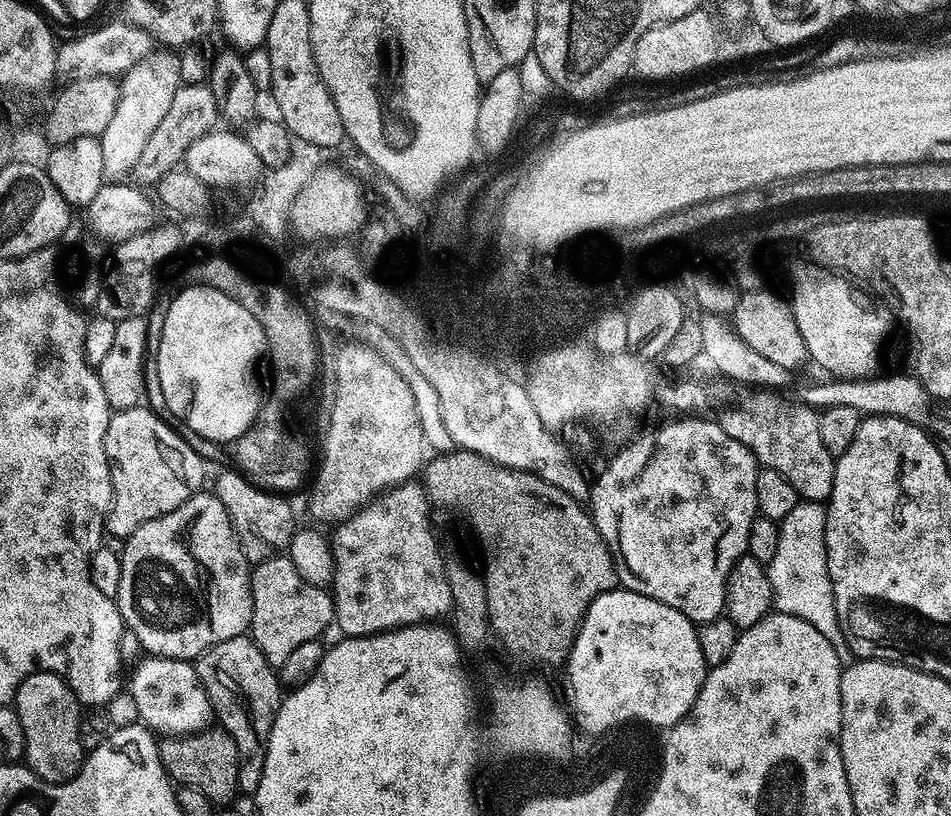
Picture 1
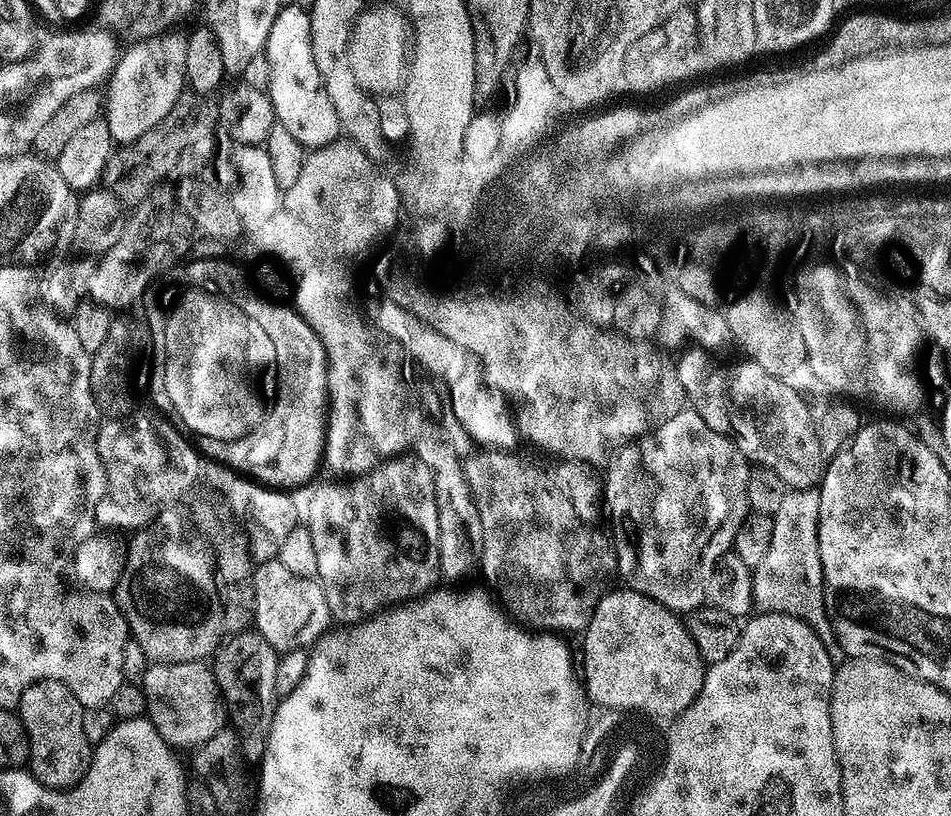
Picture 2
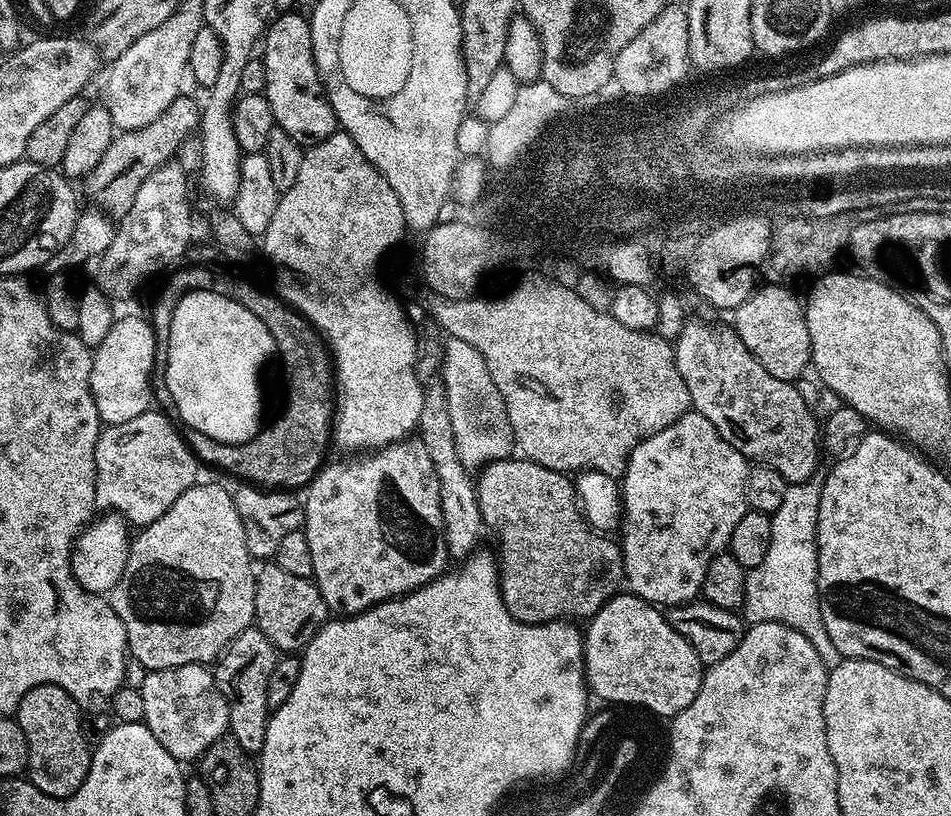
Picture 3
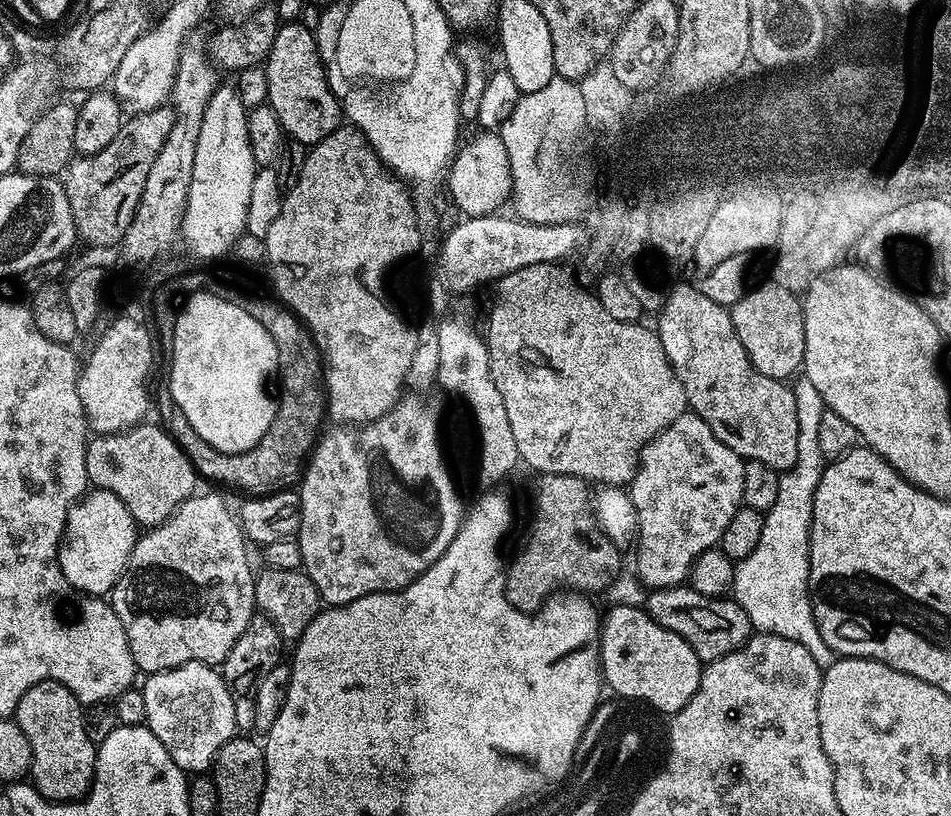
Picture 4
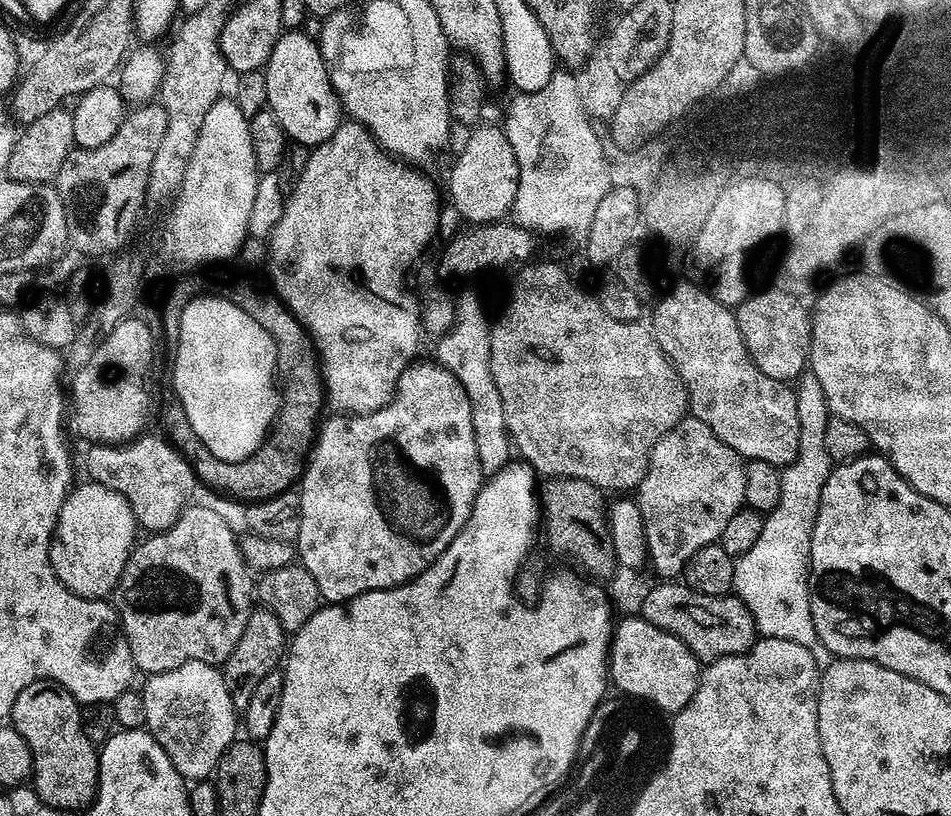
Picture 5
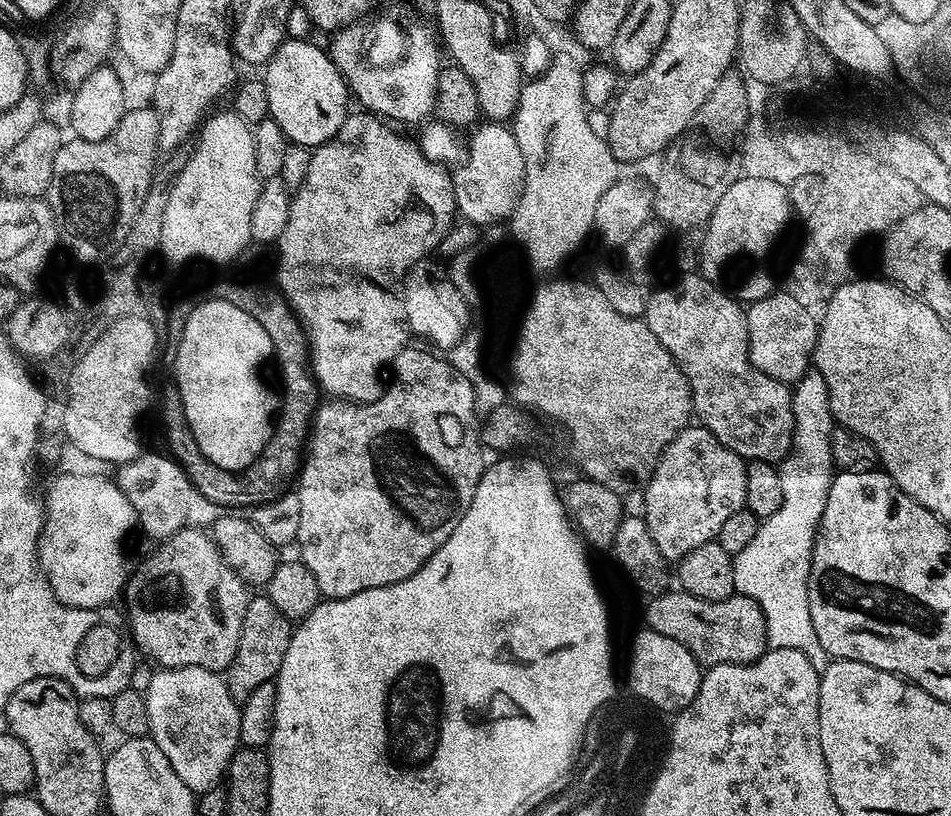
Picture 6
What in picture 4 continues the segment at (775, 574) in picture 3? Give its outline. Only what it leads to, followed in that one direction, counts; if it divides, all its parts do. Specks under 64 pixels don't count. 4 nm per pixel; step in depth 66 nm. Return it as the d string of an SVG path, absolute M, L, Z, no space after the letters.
M800 378L796 382L792 388L798 406L800 430L796 465L787 469L780 477L778 499L764 517L762 538L758 541L754 554L736 564L732 592L736 604L746 610L746 618L750 618L757 633L772 632L806 646L806 650L810 650L810 658L814 658L814 662L818 662L823 670L832 665L834 653L830 646L826 646L812 613L812 598L808 586L808 551L814 494L826 467L824 455L818 446L818 422L822 422L826 405L809 380Z

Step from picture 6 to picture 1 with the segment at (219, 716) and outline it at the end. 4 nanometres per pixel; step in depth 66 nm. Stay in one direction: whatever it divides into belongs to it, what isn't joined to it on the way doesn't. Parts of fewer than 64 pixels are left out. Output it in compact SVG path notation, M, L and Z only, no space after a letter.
M148 656L136 664L132 673L128 691L138 705L140 720L153 733L163 734L165 737L190 736L193 732L204 731L213 723L212 703L193 663Z

